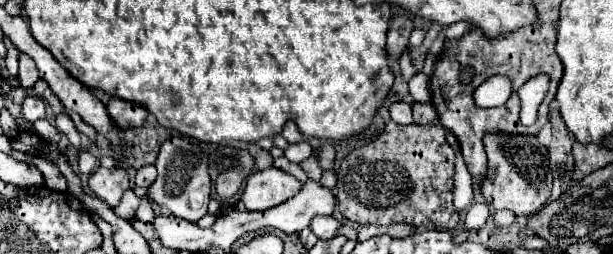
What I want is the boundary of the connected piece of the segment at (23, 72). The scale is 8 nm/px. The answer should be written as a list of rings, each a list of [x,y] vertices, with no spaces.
[[[20,54],[20,72],[18,82],[22,88],[32,88],[38,80],[38,68],[34,66],[34,60],[28,54]]]

